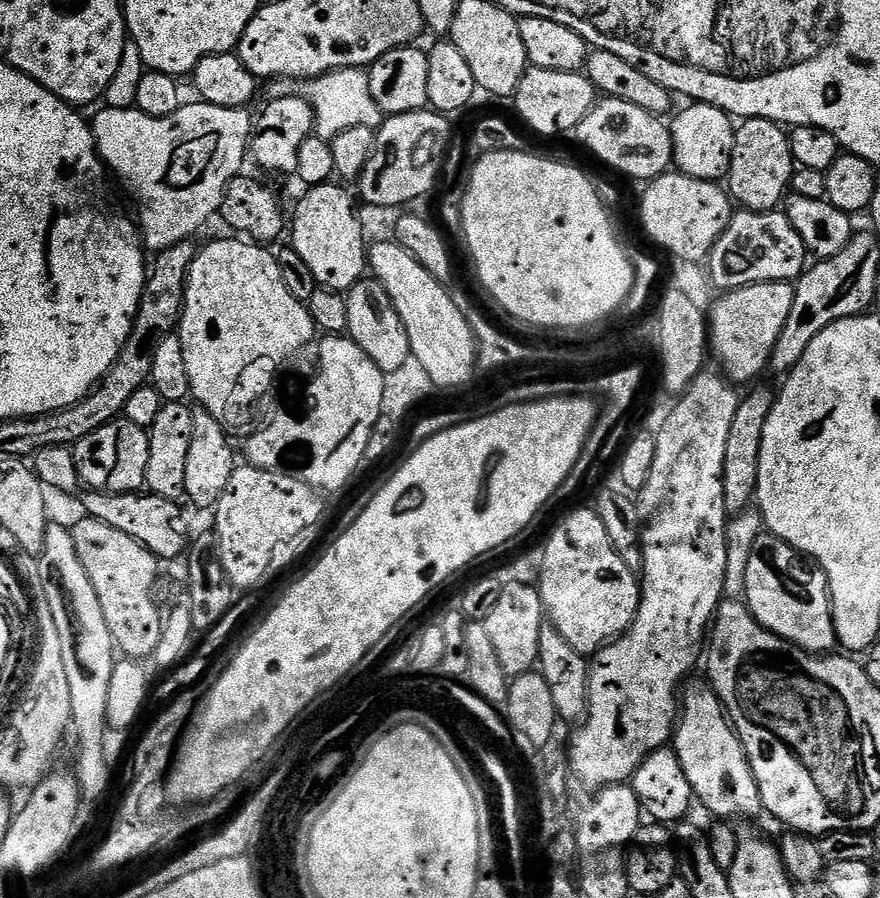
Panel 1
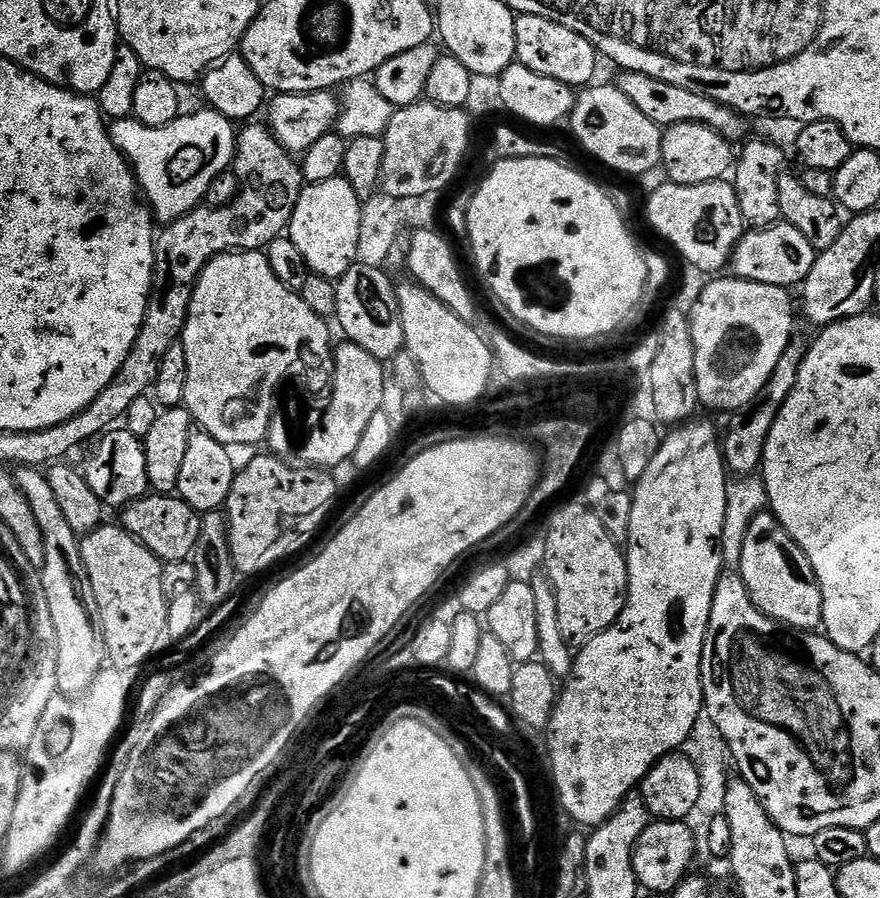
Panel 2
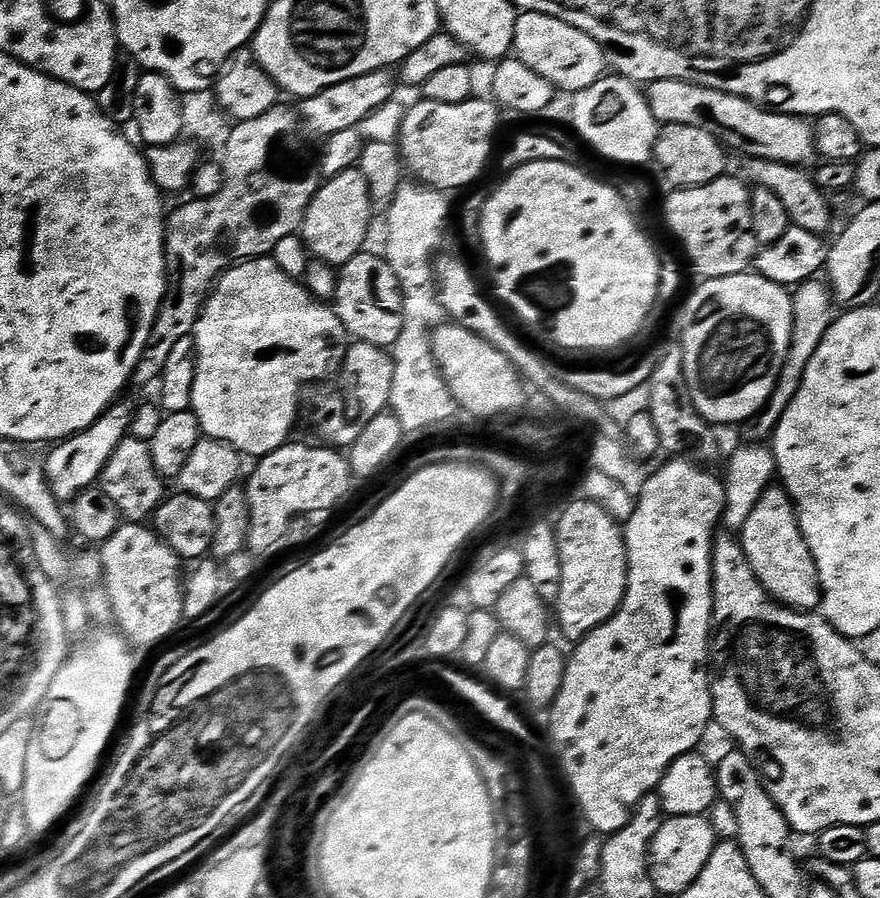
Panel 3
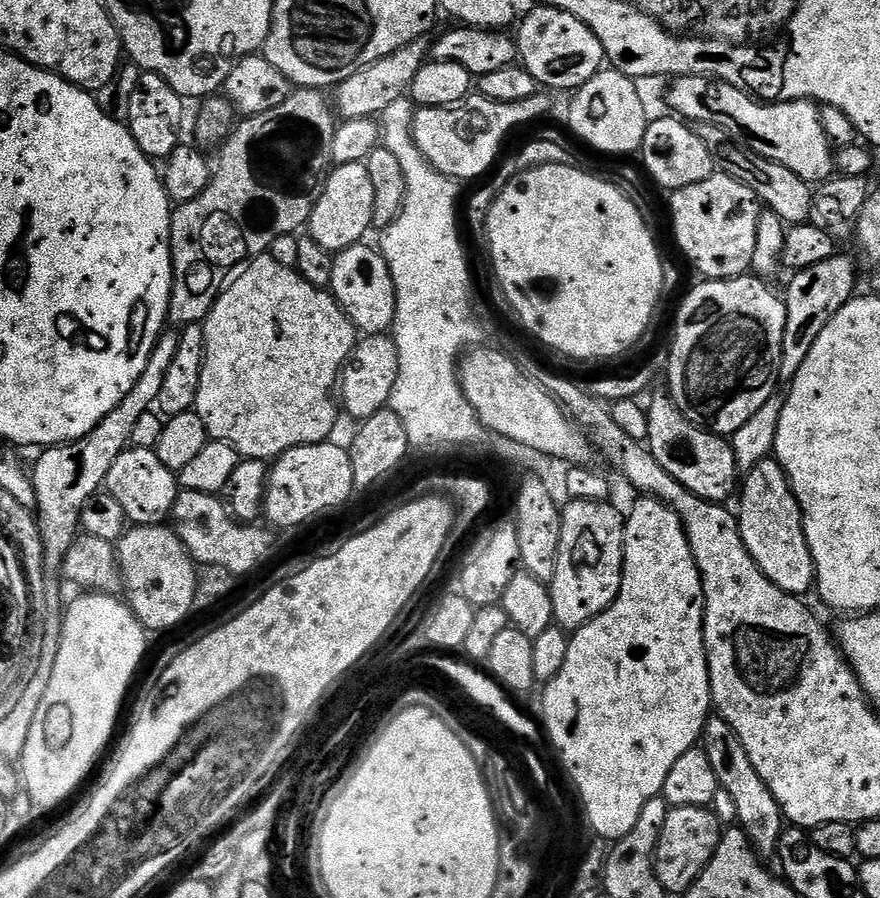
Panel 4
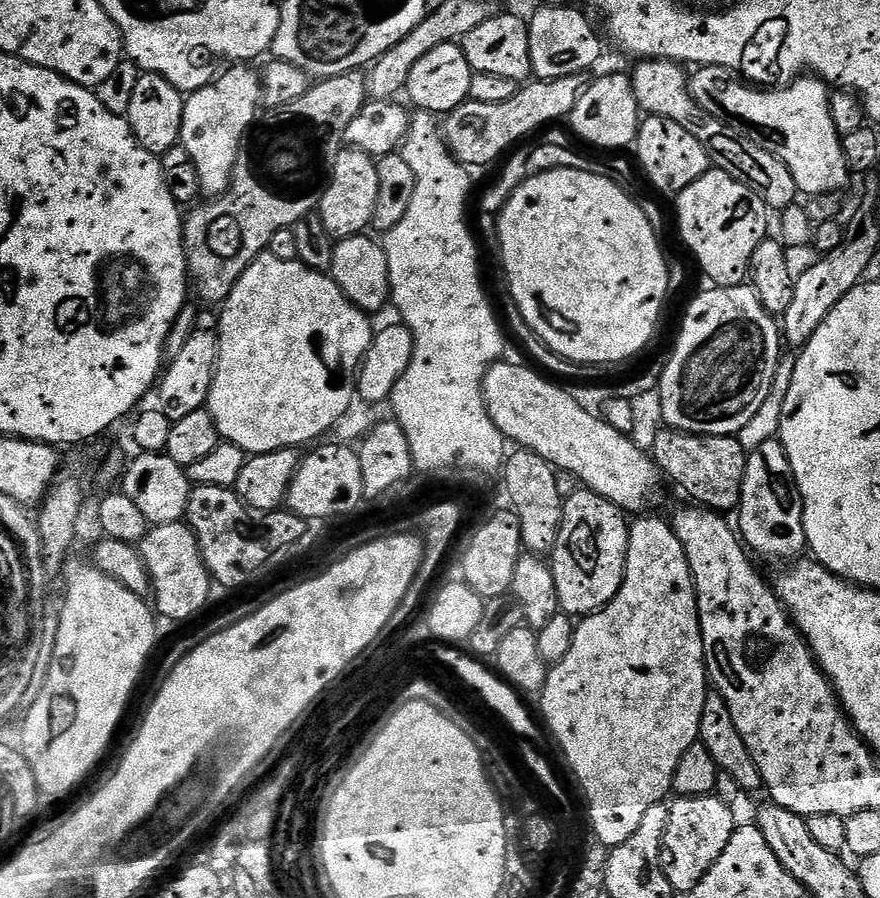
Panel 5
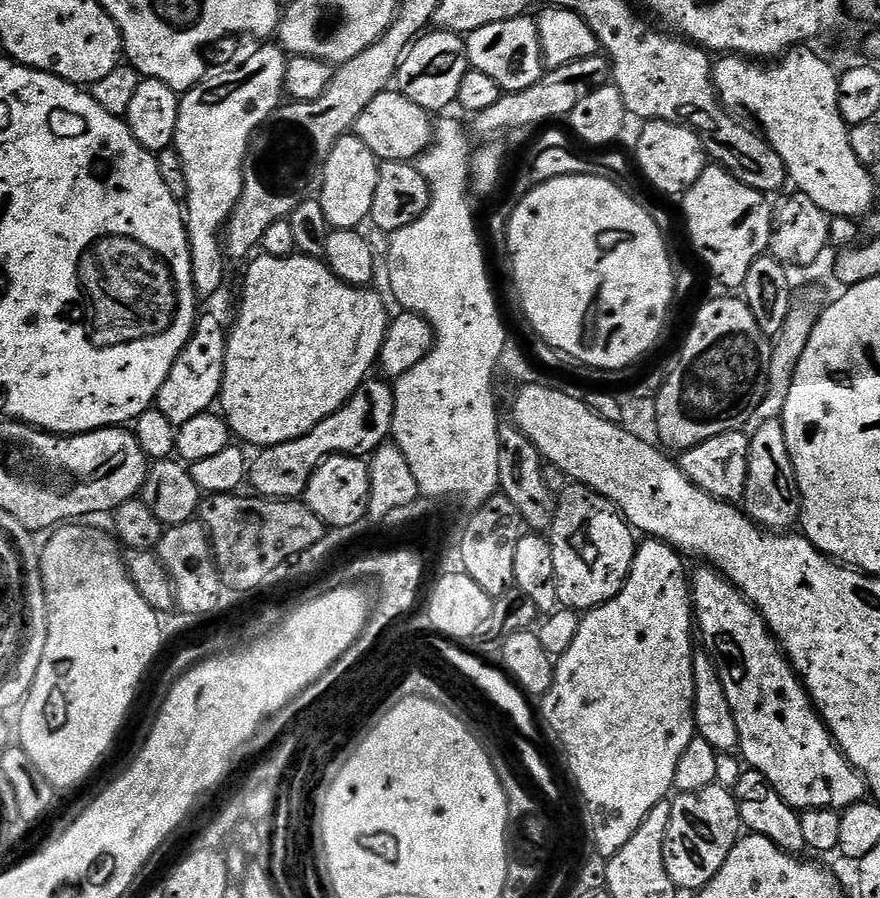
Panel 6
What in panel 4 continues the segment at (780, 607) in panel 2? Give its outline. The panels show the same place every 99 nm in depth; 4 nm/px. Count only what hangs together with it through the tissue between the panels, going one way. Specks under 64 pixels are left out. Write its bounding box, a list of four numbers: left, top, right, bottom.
[738,458,816,597]

